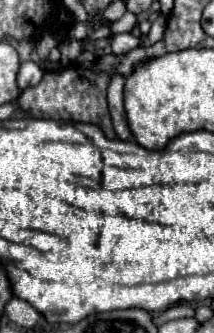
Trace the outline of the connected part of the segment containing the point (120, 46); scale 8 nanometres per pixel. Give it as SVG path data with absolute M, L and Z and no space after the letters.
M116 35L112 39L112 53L116 55L122 55L122 53L128 53L130 49L138 47L142 41L142 37L136 37L133 35Z

